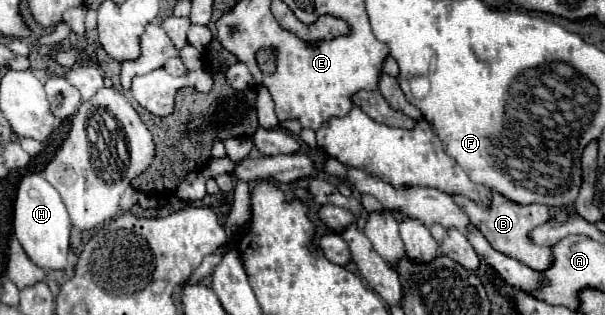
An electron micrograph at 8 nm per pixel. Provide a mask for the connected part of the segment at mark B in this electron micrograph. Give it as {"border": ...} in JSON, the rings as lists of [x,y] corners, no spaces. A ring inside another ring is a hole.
{"border":[[[492,191],[492,203],[490,203],[488,209],[476,205],[474,201],[470,201],[468,197],[462,197],[462,195],[450,195],[450,197],[454,197],[456,205],[462,205],[466,215],[470,217],[470,223],[490,241],[490,245],[494,245],[494,249],[498,249],[500,253],[506,253],[508,257],[514,257],[516,261],[522,261],[524,265],[528,265],[534,271],[550,269],[550,265],[554,263],[552,249],[534,245],[534,241],[530,241],[530,231],[536,229],[538,225],[544,225],[550,219],[548,207],[544,207],[544,205],[526,205],[526,207],[522,207],[522,205],[502,197],[496,191]]]}

